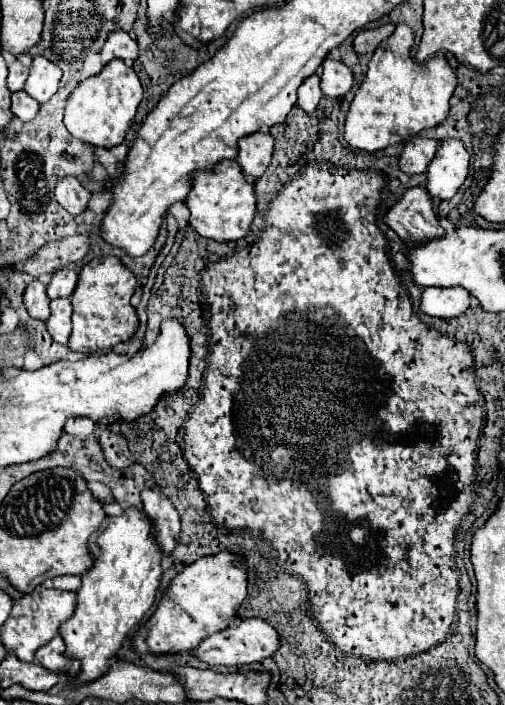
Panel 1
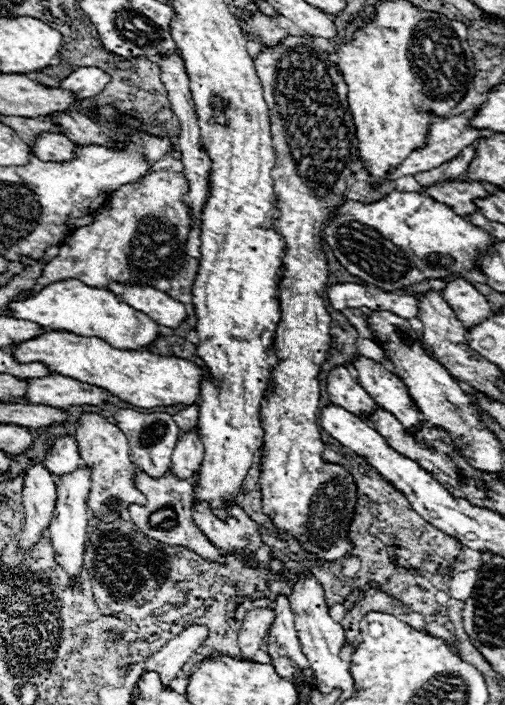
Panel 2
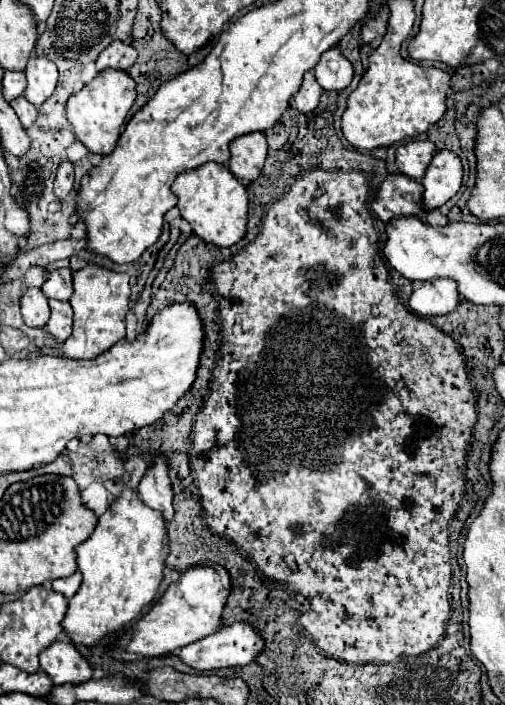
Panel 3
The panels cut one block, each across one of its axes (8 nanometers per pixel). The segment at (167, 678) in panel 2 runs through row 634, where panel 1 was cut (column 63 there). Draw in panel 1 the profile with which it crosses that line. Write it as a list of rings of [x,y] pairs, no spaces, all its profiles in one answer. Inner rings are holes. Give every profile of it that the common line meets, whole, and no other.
[[[66,176],[58,186],[56,186],[56,200],[66,208],[70,214],[82,214],[86,210],[86,204],[90,200],[90,192],[72,176]]]

